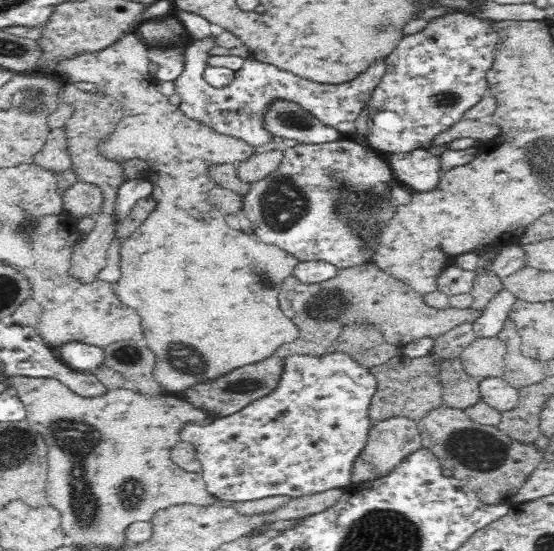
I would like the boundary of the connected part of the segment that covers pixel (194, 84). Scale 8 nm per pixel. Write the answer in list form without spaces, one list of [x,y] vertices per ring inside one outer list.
[[[210,33],[208,37],[191,39],[188,43],[184,71],[173,81],[175,93],[180,96],[179,108],[192,120],[212,128],[216,133],[242,140],[254,149],[277,139],[276,135],[265,128],[265,113],[278,100],[297,103],[316,119],[344,135],[354,131],[354,121],[371,98],[374,88],[381,82],[387,69],[386,57],[383,56],[352,81],[332,85],[310,81],[276,65],[258,62],[250,56],[244,58],[244,65],[236,71],[232,83],[226,87],[212,87],[204,79],[203,73],[211,65],[208,58],[214,56],[210,55],[210,51],[217,46],[216,37]]]

